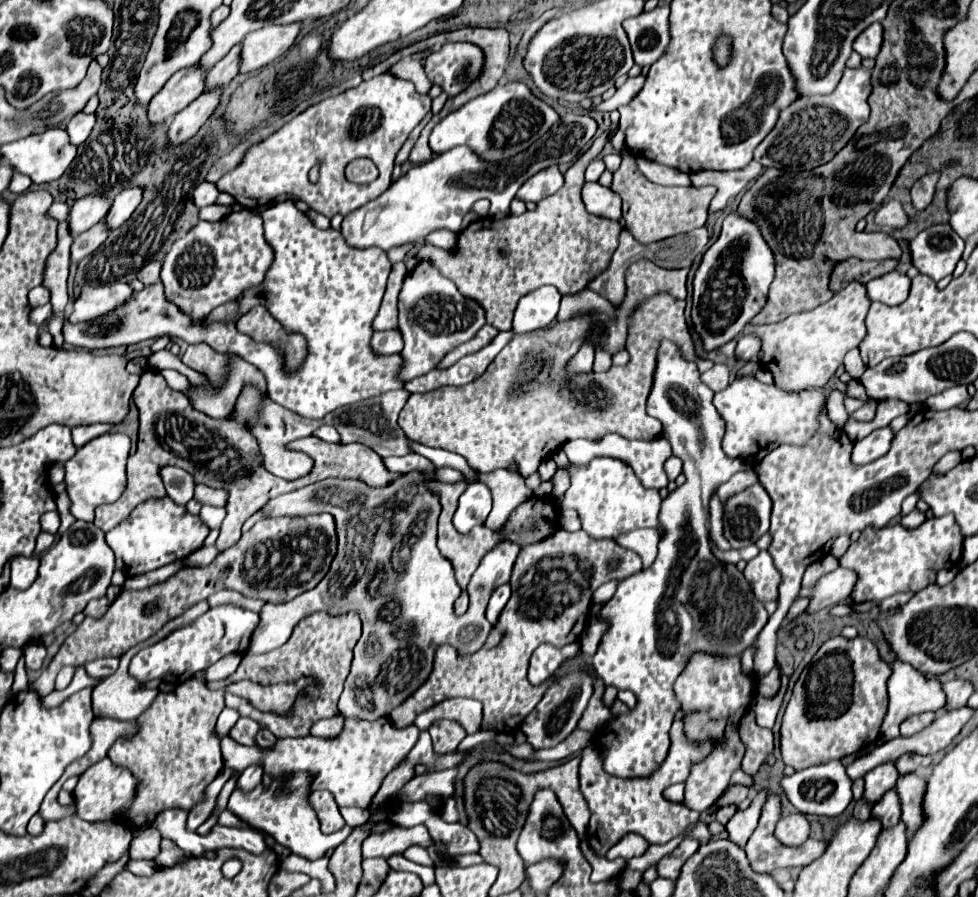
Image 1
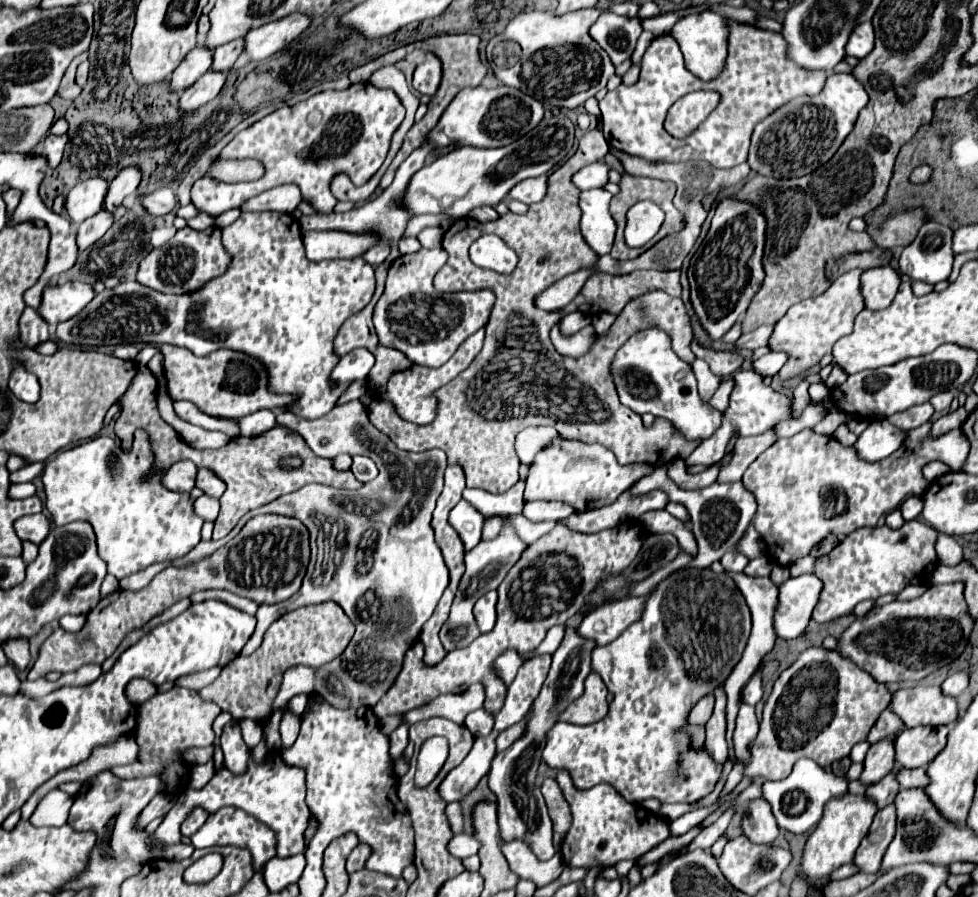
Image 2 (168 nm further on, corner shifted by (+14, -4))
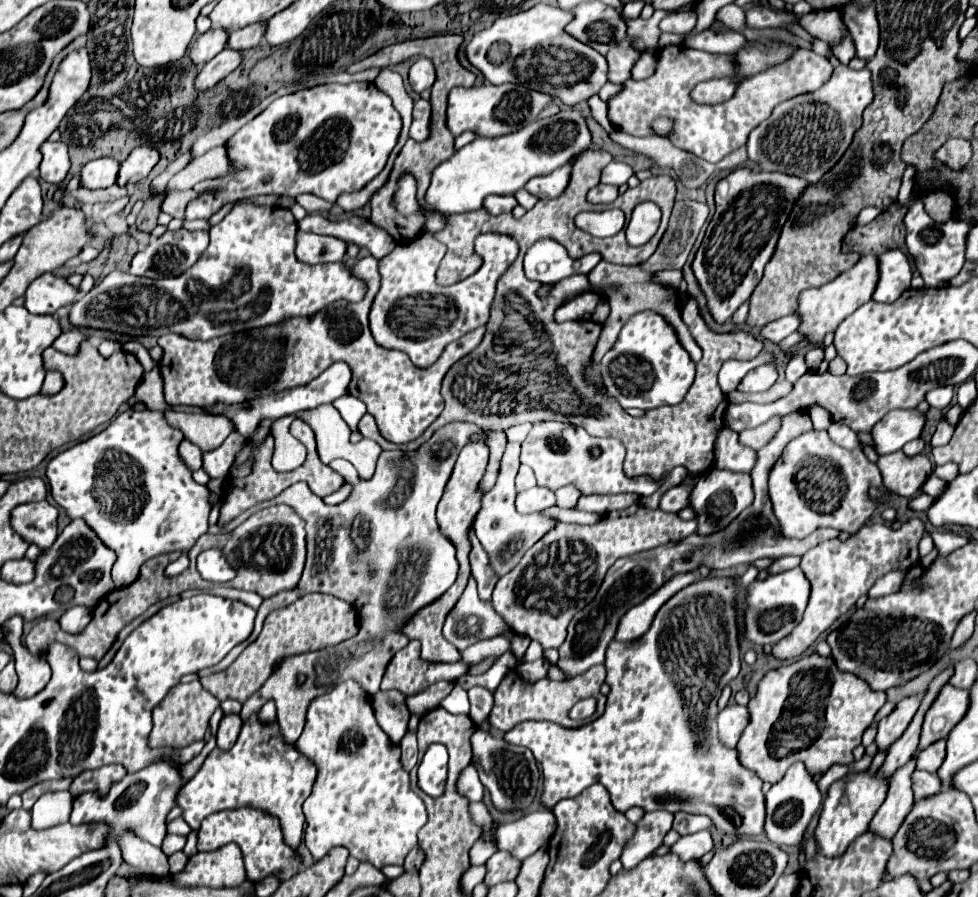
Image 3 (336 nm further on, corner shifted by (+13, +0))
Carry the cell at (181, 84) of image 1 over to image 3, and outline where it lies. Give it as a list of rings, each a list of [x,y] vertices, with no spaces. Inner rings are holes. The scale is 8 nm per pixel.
[[[208,30],[208,32],[200,34],[196,38],[192,50],[188,52],[192,64],[200,66],[200,64],[210,62],[220,50],[226,48],[226,40],[228,40],[228,32],[226,30]]]

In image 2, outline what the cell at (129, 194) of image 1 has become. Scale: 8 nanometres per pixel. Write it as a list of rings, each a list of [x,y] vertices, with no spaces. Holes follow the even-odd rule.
[[[139,166],[123,168],[109,184],[109,192],[105,196],[105,208],[113,210],[115,206],[121,206],[121,202],[137,190],[141,176],[143,176],[143,170]]]

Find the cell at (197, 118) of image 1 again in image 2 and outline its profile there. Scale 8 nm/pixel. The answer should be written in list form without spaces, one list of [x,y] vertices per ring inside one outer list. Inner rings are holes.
[[[213,70],[205,72],[193,86],[189,86],[183,92],[183,96],[179,100],[181,110],[191,112],[193,108],[199,108],[201,104],[207,104],[209,100],[213,100],[221,92],[225,78],[227,78],[227,74],[223,74],[223,72],[213,72]]]

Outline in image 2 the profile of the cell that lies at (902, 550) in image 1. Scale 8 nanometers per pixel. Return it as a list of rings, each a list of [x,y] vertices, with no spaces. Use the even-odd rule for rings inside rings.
[[[919,520],[905,522],[897,530],[875,526],[851,532],[829,554],[815,560],[813,574],[823,582],[823,590],[811,618],[817,624],[825,624],[849,614],[863,600],[875,600],[883,594],[899,594],[909,584],[927,584],[937,566],[935,540],[937,530]]]

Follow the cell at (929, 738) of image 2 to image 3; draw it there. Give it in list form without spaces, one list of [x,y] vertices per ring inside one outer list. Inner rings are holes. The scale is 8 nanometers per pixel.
[[[936,740],[936,744],[930,744],[922,750],[916,750],[914,760],[916,760],[916,768],[918,770],[928,770],[928,772],[936,772],[942,764],[946,756],[946,740]]]

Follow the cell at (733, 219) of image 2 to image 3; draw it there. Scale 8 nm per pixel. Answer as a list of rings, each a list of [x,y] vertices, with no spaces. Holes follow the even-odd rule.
[[[748,168],[734,170],[716,184],[716,212],[696,252],[692,270],[706,296],[708,310],[718,324],[730,320],[730,316],[752,296],[762,278],[764,264],[774,252],[778,232],[806,184],[806,180],[796,176],[752,172]]]

